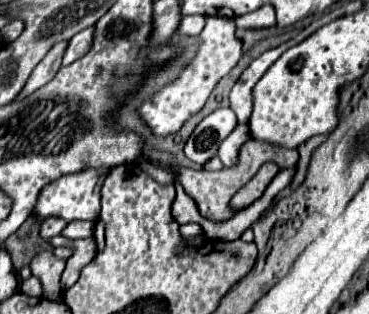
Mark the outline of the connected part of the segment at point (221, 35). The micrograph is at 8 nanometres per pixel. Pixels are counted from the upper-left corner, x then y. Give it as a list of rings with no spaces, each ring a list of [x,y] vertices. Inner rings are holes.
[[[209,16],[207,24],[199,36],[201,36],[203,44],[199,46],[199,52],[197,52],[193,64],[181,74],[179,80],[171,82],[167,88],[159,90],[155,94],[155,98],[147,100],[139,108],[143,120],[151,126],[151,130],[157,136],[167,136],[167,134],[177,132],[193,114],[197,114],[203,108],[203,104],[207,102],[215,84],[225,74],[229,74],[229,70],[237,64],[237,60],[241,56],[241,42],[235,38],[235,22],[229,18]]]

